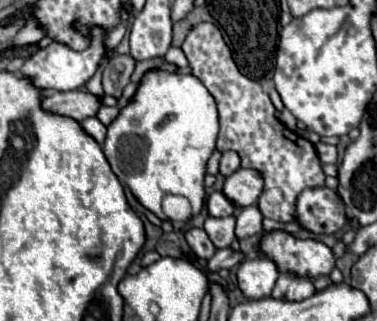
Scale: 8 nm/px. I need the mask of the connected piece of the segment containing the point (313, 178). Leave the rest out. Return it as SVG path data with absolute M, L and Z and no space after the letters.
M210 22L194 26L184 40L184 54L190 62L192 76L196 76L208 88L216 102L220 120L216 150L232 150L240 154L242 168L260 172L260 176L264 178L264 190L256 204L264 218L272 218L276 222L294 222L296 198L300 196L300 192L306 188L324 186L326 174L322 172L322 162L316 154L314 144L288 130L280 120L276 122L270 96L262 90L260 82L246 78L238 70L232 52L216 26L210 26Z

